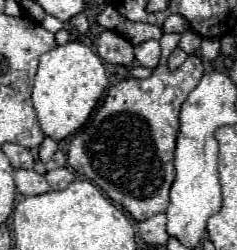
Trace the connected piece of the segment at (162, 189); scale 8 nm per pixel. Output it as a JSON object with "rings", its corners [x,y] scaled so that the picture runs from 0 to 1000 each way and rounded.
{"rings":[[[696,136],[671,160],[688,184],[679,240],[629,312],[544,312],[468,344],[443,408],[316,536],[283,608],[291,664],[511,816],[578,888],[705,840],[713,752],[738,712],[730,608],[755,536],[755,432],[865,288],[848,232],[823,216],[747,280],[713,280],[705,232],[755,160],[764,136]]]}

